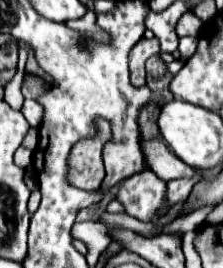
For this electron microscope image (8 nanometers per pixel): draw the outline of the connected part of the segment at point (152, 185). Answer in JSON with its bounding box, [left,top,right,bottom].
[117,169,165,221]

